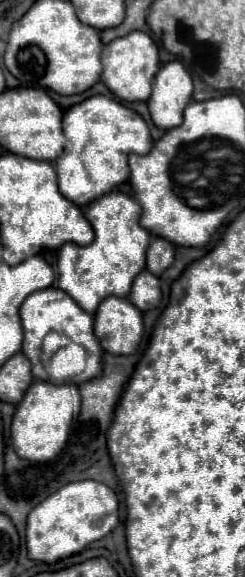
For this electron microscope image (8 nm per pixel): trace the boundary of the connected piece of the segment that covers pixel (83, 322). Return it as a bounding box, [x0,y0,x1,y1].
[19,287,101,381]

